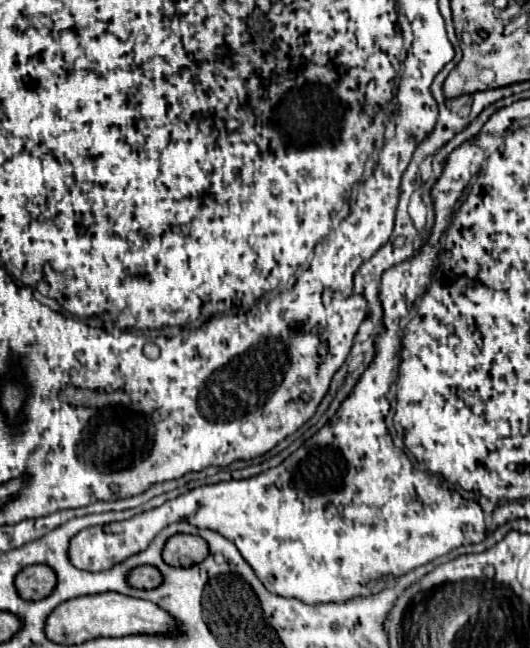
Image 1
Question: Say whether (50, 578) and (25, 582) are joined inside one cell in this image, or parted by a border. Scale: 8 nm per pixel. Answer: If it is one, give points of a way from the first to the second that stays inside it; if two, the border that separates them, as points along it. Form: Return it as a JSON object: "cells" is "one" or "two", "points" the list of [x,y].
{"cells":"one","points":[[40,584]]}

